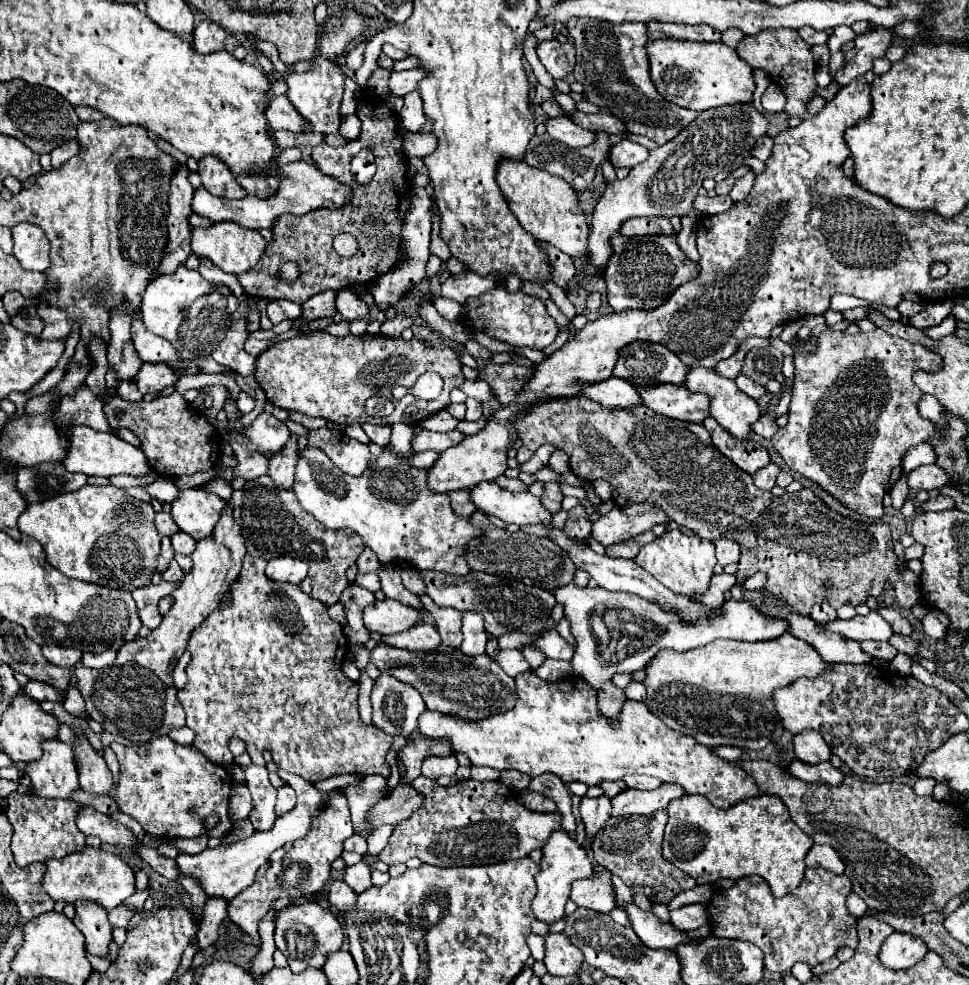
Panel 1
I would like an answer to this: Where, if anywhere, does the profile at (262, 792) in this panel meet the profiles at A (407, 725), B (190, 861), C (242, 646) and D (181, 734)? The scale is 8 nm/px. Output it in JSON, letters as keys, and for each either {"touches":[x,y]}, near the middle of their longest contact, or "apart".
{"A":"apart","B":{"touches":[270,829]},"C":{"touches":[258,766]},"D":"apart"}

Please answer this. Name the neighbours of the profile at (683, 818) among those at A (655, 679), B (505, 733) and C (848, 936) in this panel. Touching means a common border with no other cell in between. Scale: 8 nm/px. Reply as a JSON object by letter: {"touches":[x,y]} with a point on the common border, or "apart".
{"A":"apart","B":{"touches":[716,806]},"C":{"touches":[769,886]}}

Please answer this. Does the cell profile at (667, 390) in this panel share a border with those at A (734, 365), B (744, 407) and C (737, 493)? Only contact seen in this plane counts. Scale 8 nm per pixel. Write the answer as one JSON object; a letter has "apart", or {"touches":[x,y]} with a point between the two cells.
{"A":"apart","B":{"touches":[700,392]},"C":{"touches":[669,416]}}

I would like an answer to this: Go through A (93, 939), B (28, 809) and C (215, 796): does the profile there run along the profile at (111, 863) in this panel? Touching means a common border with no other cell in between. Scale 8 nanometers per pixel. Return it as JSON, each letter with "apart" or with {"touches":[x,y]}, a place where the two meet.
{"A":{"touches":[92,900]},"B":{"touches":[64,856]},"C":"apart"}

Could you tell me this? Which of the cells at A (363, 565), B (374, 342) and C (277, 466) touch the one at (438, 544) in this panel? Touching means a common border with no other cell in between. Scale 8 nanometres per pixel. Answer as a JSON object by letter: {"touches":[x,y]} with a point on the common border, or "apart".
{"A":{"touches":[376,557]},"B":{"touches":[404,424]},"C":{"touches":[295,472]}}

